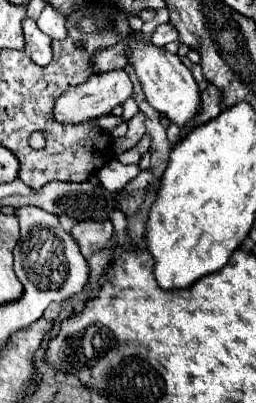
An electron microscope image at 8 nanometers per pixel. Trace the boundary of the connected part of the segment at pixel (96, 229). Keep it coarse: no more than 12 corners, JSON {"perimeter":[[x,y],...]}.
{"perimeter":[[84,220],[70,230],[80,252],[90,258],[108,246],[112,224]]}

